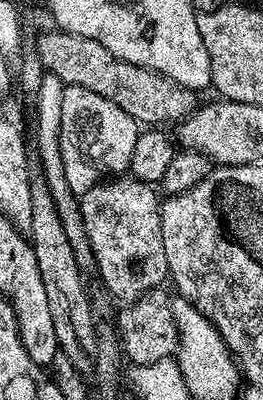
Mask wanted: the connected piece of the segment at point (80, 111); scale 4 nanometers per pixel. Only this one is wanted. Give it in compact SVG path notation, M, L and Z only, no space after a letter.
M65 86L63 91L63 123L61 124L61 158L67 175L67 183L75 194L91 191L100 181L124 174L131 163L131 151L135 151L135 139L139 132L139 122L131 119L127 111L115 107L111 99L87 91L87 87Z

